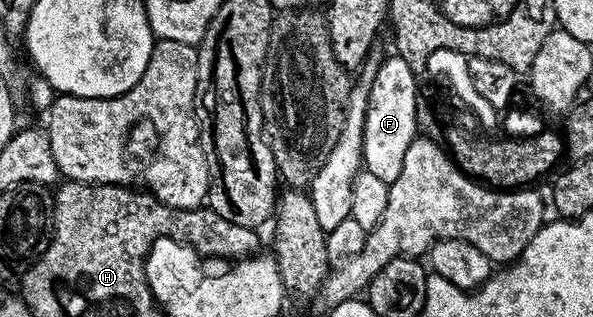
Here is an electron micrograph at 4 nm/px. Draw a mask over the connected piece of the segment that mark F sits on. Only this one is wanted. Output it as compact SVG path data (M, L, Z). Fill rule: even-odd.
M397 56L385 57L374 76L368 90L368 107L364 121L364 161L363 169L378 179L392 183L402 172L402 160L406 160L406 148L418 136L416 129L417 75L410 70L406 60Z

